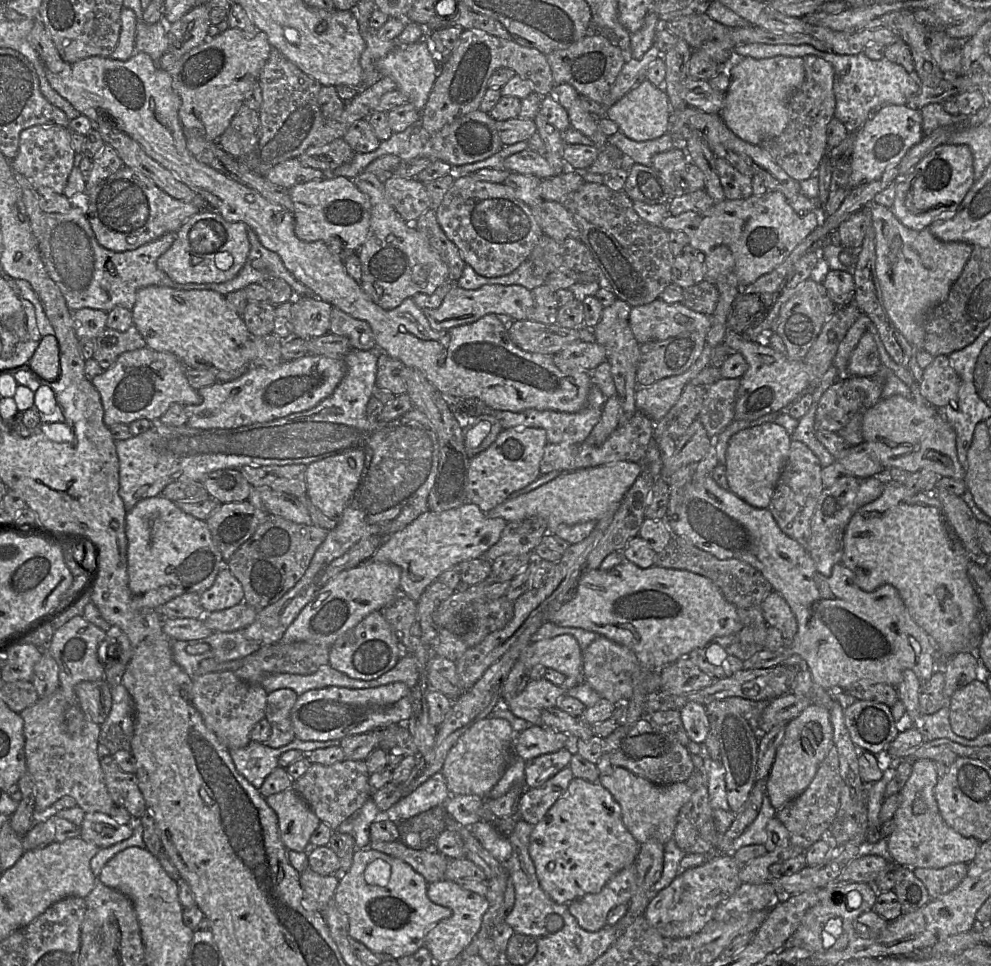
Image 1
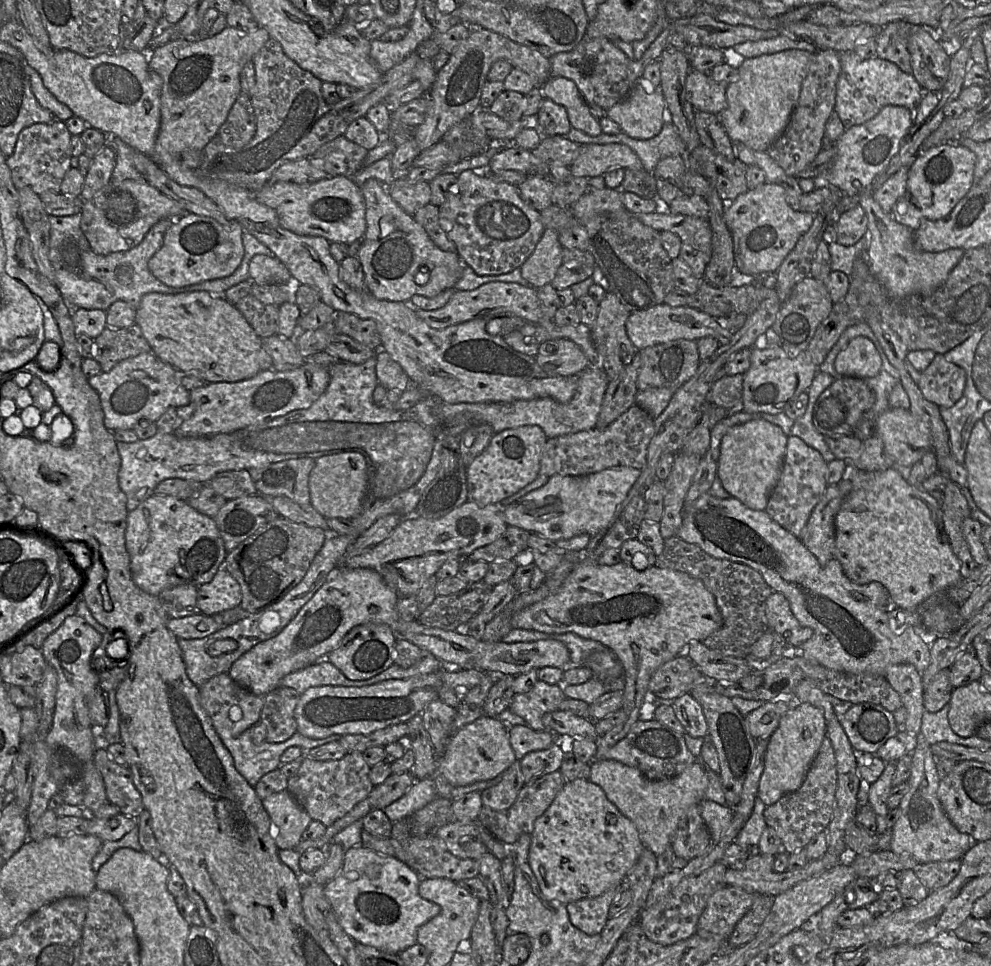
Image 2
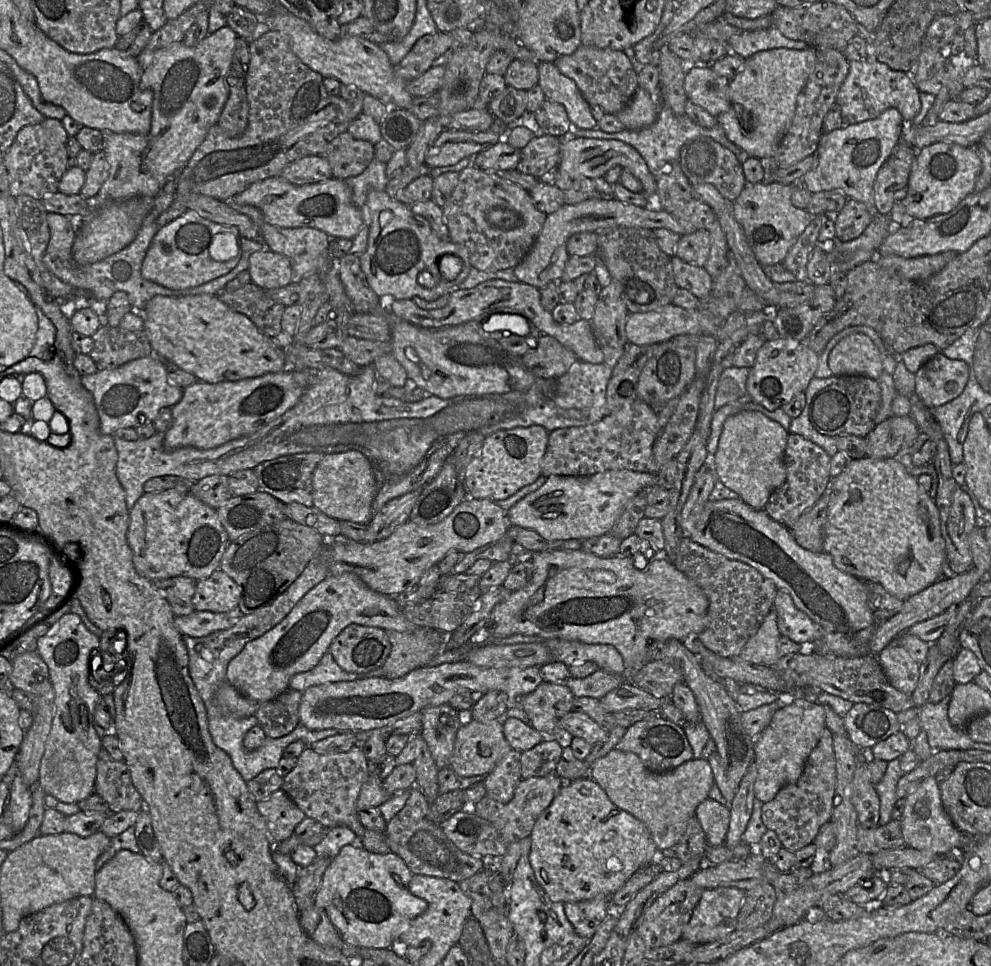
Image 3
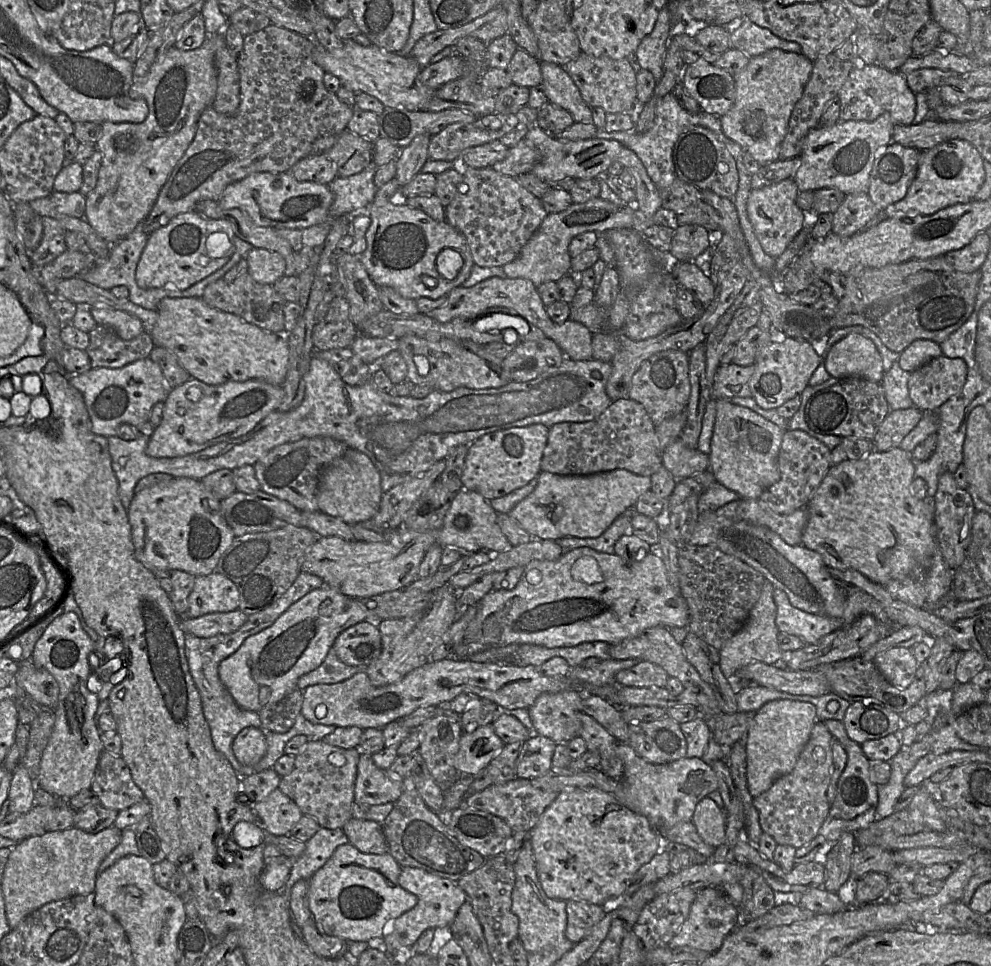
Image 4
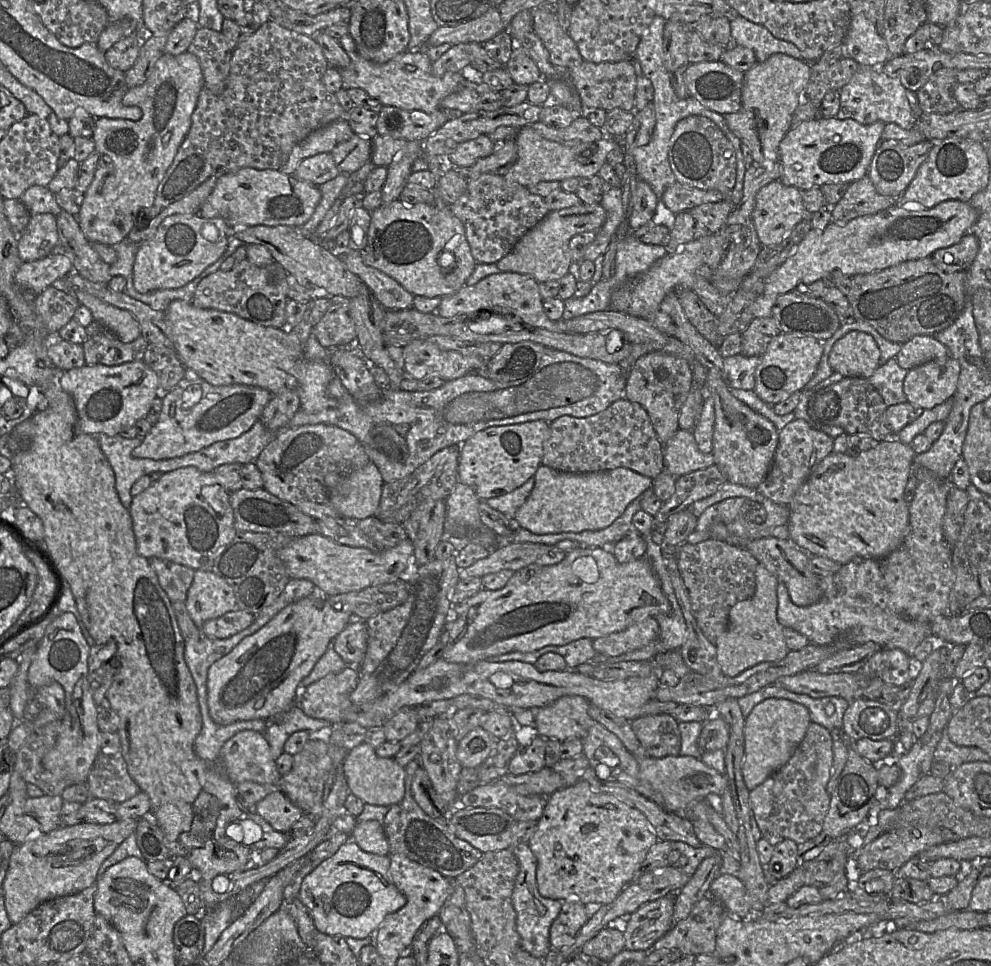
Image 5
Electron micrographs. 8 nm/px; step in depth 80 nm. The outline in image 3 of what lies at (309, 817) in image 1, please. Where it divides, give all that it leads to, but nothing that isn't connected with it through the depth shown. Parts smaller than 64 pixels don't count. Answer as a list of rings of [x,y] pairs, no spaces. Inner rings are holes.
[[[282,789],[275,791],[267,799],[257,802],[257,809],[267,821],[268,833],[274,844],[290,838],[296,826],[306,817]]]

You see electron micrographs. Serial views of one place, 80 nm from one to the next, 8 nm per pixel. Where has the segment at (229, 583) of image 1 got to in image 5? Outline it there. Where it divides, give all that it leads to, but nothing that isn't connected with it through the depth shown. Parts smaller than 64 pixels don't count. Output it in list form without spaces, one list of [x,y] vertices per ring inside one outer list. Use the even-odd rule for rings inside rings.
[[[195,570],[184,603],[199,629],[205,621],[237,609],[233,589],[211,570]]]

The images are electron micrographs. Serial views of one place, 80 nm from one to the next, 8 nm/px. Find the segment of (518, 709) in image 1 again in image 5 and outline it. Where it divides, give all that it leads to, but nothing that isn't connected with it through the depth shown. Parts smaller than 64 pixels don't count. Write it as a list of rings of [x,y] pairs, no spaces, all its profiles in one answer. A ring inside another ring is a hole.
[[[562,696],[552,703],[535,709],[534,734],[563,742],[569,738],[582,739],[591,725],[589,703],[582,696]]]

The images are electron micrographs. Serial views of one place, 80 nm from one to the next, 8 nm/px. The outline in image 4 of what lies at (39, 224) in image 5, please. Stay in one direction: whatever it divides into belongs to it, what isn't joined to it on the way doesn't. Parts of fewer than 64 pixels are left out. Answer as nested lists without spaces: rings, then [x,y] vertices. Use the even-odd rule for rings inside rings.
[[[42,217],[43,236],[36,249],[29,252],[34,266],[44,266],[67,250],[65,243],[66,230],[58,220],[52,217]]]

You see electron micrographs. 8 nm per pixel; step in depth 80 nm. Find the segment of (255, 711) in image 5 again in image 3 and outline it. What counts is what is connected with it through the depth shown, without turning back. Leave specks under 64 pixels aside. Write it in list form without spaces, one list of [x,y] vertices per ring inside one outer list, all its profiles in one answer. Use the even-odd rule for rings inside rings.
[[[356,574],[329,575],[309,590],[277,625],[262,636],[245,644],[241,652],[228,663],[226,681],[257,703],[270,701],[289,689],[289,680],[293,675],[315,667],[328,651],[332,641],[351,624],[373,626],[385,631],[398,632],[413,632],[422,628],[403,615],[402,609],[392,596],[371,590]]]

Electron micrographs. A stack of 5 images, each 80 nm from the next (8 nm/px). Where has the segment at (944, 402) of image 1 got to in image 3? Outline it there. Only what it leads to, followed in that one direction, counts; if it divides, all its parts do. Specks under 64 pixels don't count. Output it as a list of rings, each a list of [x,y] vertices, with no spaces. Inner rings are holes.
[[[941,351],[915,373],[915,393],[929,408],[959,397],[969,378],[969,365],[949,359]]]

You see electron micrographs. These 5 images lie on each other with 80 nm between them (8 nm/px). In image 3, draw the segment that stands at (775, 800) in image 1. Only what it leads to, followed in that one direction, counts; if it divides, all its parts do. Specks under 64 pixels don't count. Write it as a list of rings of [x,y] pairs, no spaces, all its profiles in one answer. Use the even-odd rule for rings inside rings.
[[[802,694],[786,700],[774,712],[768,726],[754,741],[754,762],[757,766],[754,784],[756,799],[763,803],[769,802],[782,787],[799,779],[810,753],[819,742],[824,727],[823,705],[810,702]]]

